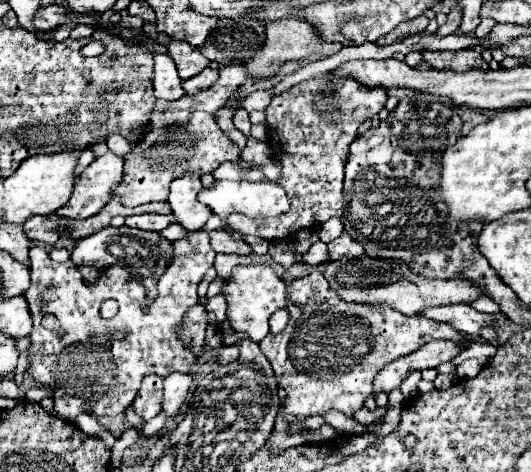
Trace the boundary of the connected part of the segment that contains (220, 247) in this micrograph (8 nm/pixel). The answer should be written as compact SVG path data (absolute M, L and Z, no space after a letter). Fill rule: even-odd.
M212 231L210 243L216 253L236 253L236 255L250 255L252 249L244 239L234 239L228 231Z

